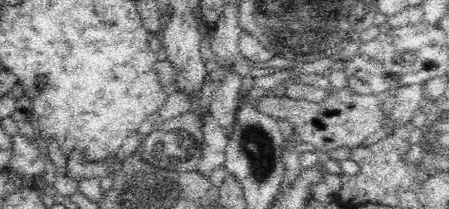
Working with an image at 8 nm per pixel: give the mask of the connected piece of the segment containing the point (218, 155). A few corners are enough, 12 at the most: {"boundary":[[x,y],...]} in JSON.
{"boundary":[[209,110],[202,112],[202,156],[210,175],[225,163],[228,137]]}

